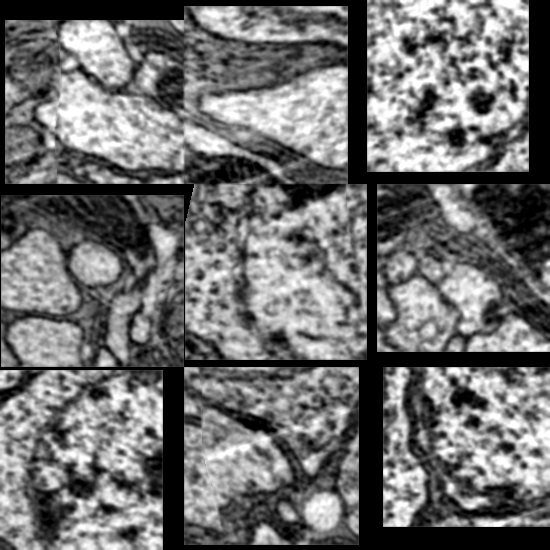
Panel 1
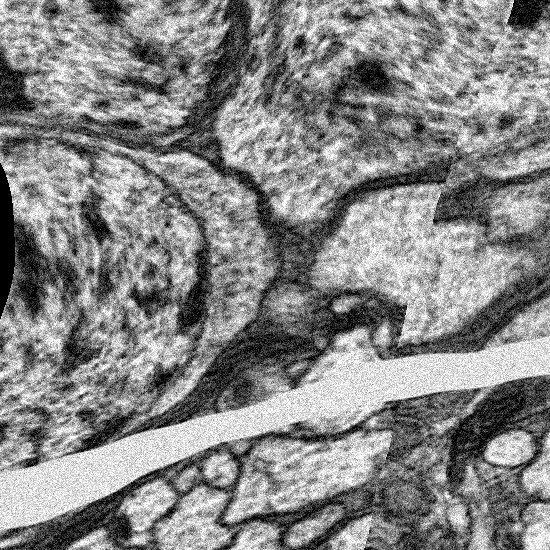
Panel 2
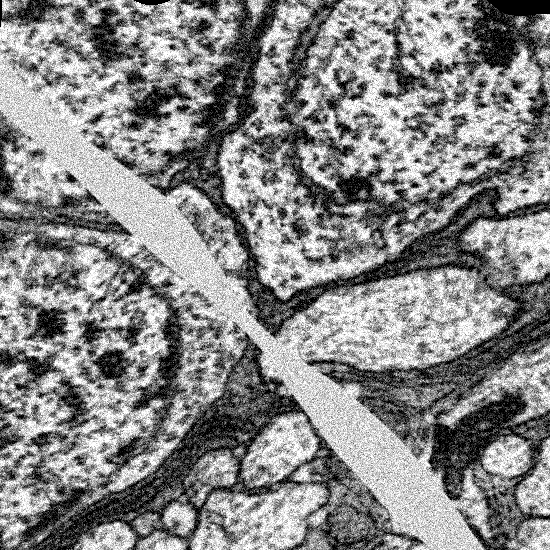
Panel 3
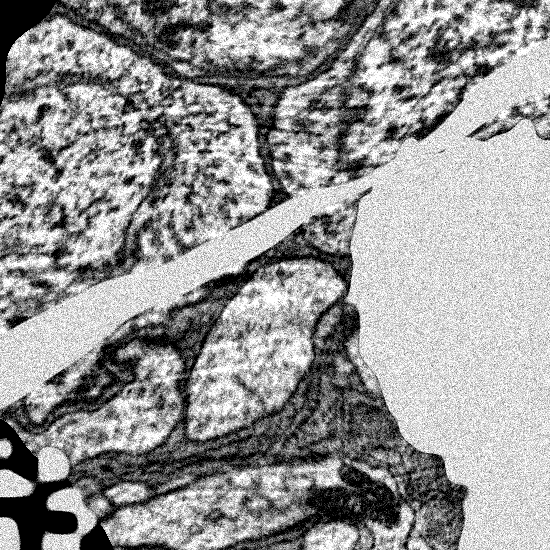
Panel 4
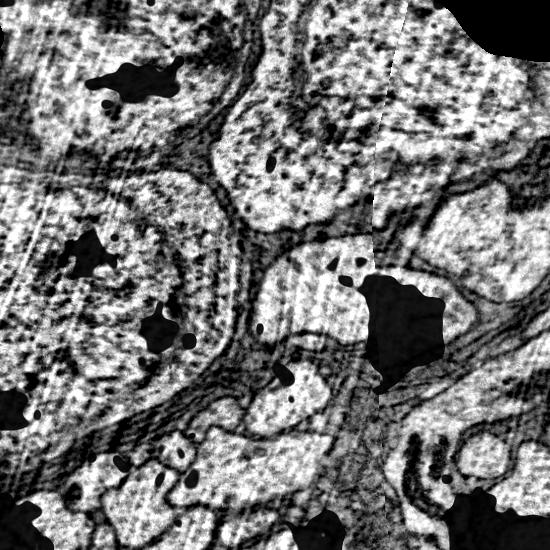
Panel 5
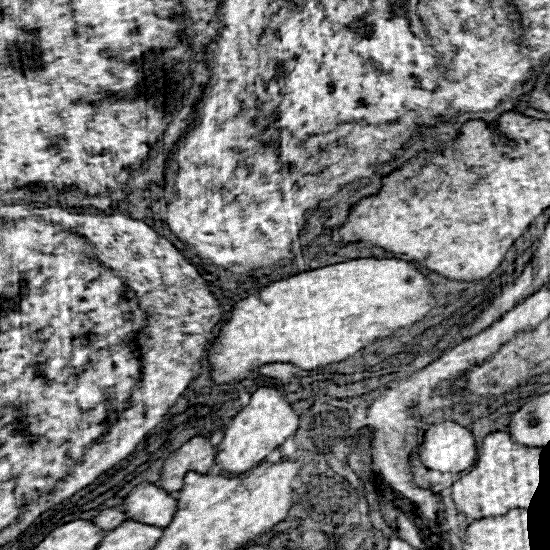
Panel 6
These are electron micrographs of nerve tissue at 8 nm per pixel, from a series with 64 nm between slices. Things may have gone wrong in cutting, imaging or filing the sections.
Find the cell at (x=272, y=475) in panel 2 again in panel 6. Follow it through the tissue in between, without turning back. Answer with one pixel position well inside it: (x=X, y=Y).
(x=213, y=517)

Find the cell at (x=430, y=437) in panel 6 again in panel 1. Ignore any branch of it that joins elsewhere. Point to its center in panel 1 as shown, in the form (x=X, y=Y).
(x=92, y=265)

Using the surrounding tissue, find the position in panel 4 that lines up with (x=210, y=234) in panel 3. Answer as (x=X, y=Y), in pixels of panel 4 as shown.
(x=297, y=137)

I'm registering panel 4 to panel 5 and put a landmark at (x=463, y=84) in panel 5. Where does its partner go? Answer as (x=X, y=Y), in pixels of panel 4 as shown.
(x=17, y=223)

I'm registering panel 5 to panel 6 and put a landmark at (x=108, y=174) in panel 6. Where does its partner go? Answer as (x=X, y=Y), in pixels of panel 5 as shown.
(x=164, y=134)

